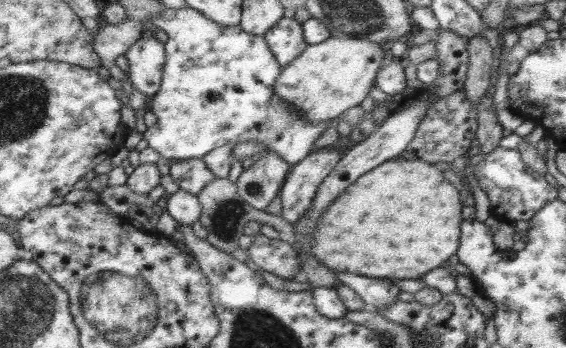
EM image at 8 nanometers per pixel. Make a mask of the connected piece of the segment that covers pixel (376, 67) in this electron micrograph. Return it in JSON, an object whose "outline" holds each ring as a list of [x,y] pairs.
{"outline":[[[330,36],[322,43],[308,44],[296,59],[286,64],[273,83],[273,92],[297,107],[305,121],[329,121],[362,103],[389,57],[388,46],[380,43],[353,36]]]}

